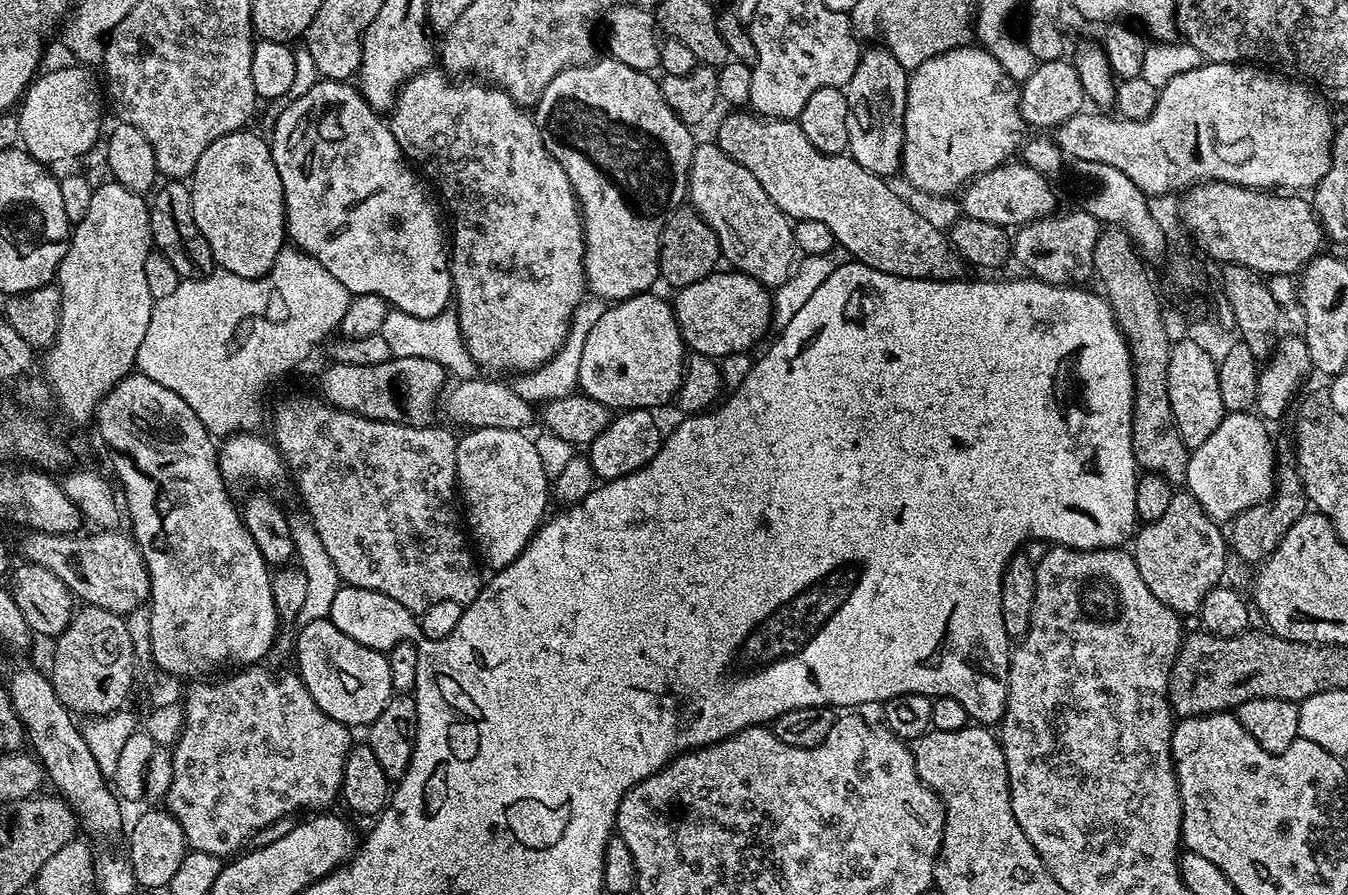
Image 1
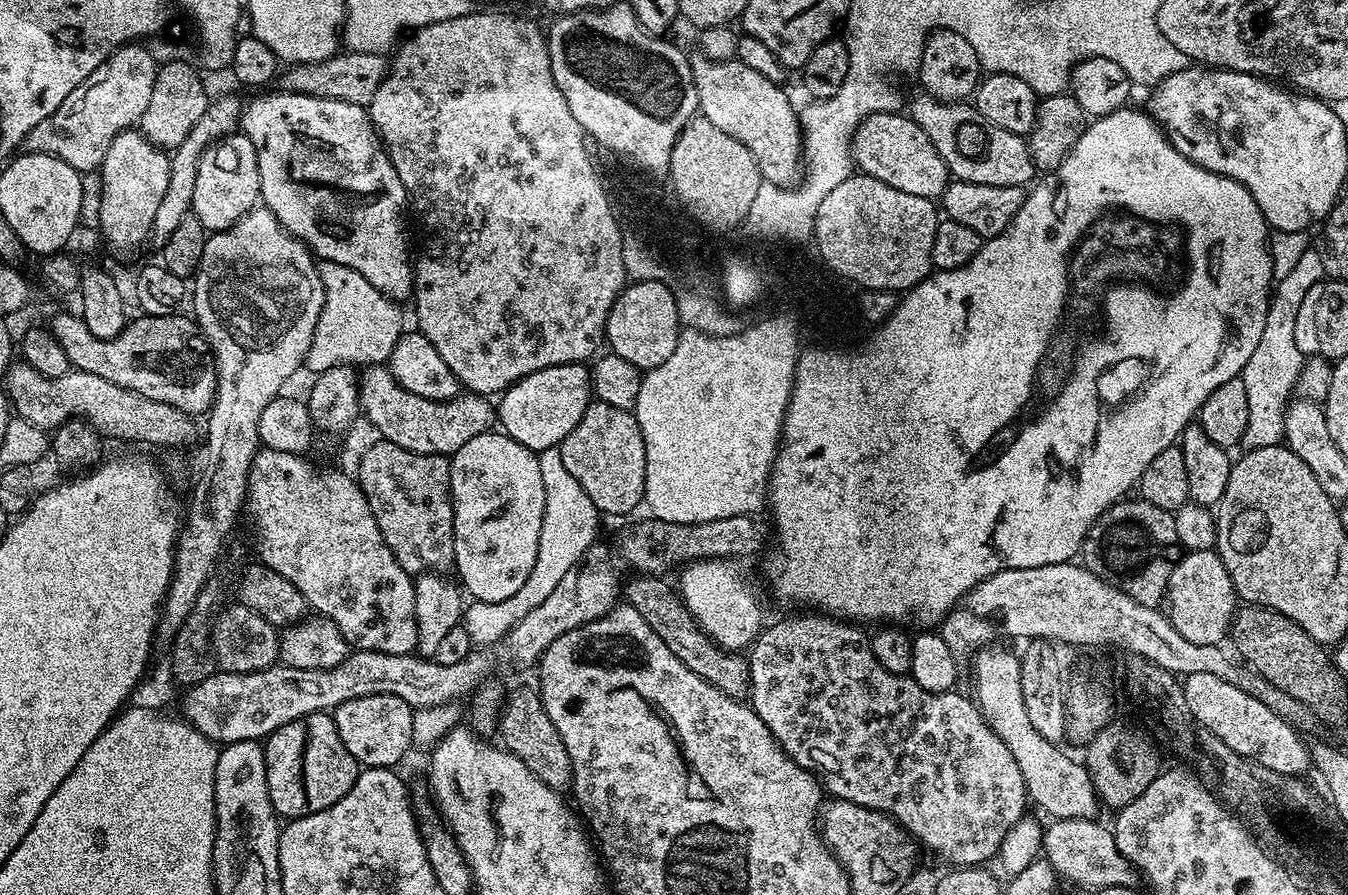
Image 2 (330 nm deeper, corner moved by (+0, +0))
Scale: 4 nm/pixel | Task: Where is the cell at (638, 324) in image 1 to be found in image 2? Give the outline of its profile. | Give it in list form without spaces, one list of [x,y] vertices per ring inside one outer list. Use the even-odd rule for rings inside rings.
[[[587,363],[559,364],[526,374],[526,378],[514,382],[505,392],[499,393],[494,416],[499,427],[510,438],[514,438],[514,442],[539,454],[547,448],[560,445],[566,434],[578,426],[593,396],[592,374]]]

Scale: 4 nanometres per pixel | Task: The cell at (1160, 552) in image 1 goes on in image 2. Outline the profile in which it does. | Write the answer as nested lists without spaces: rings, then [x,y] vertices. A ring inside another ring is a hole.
[[[1125,498],[1105,510],[1088,531],[1082,549],[1085,568],[1151,608],[1165,603],[1167,584],[1181,557],[1175,515],[1139,498]]]

